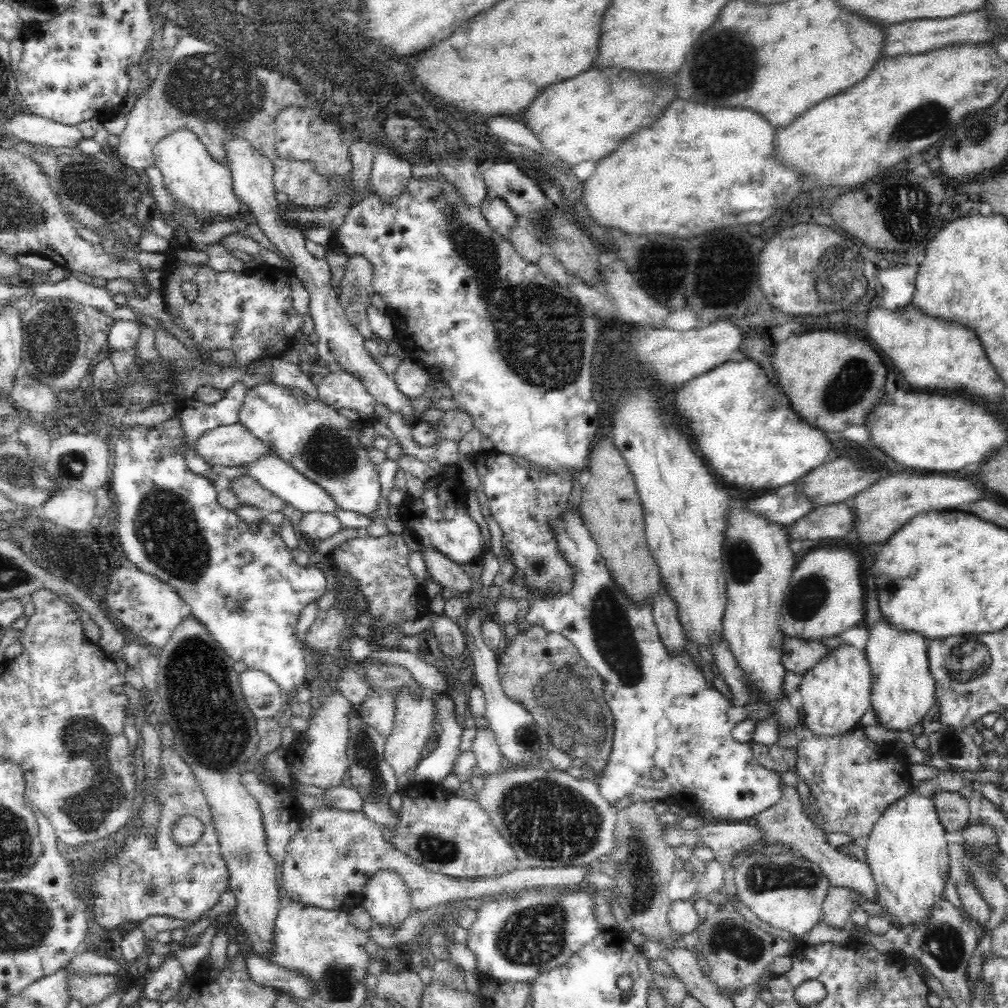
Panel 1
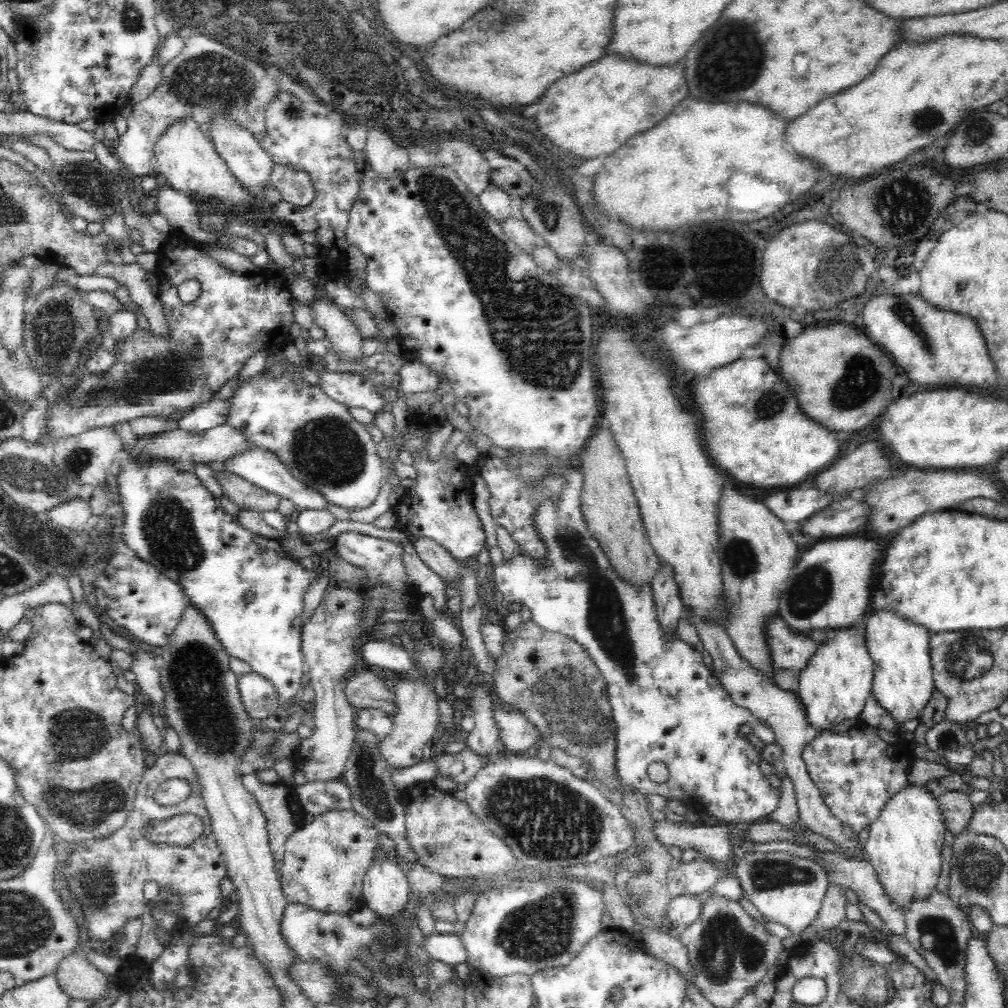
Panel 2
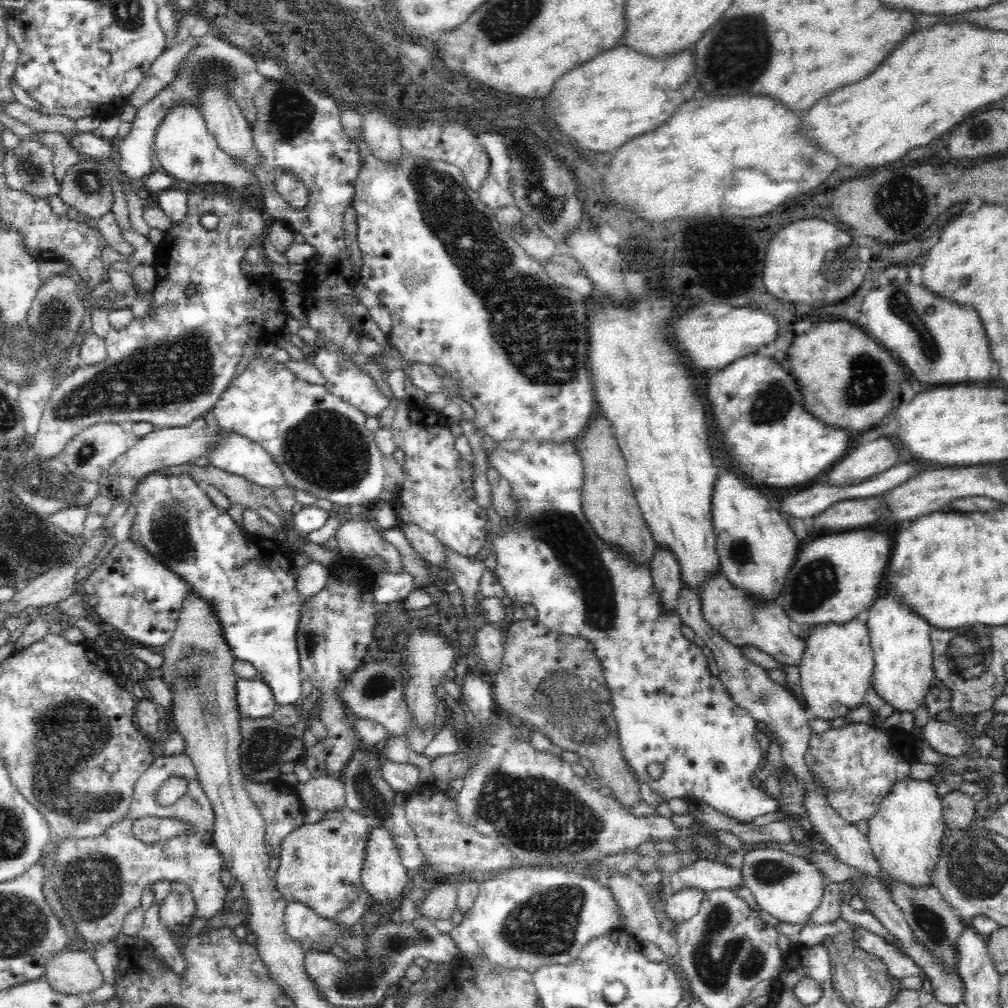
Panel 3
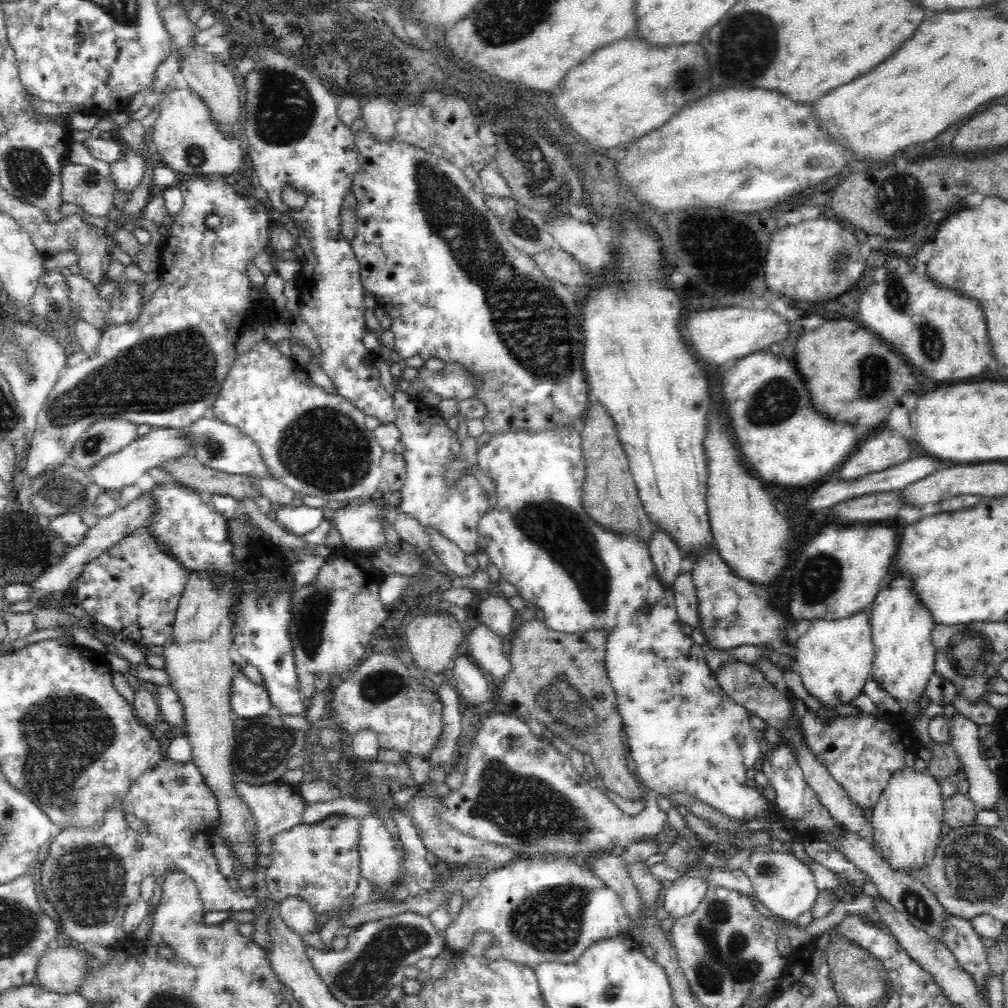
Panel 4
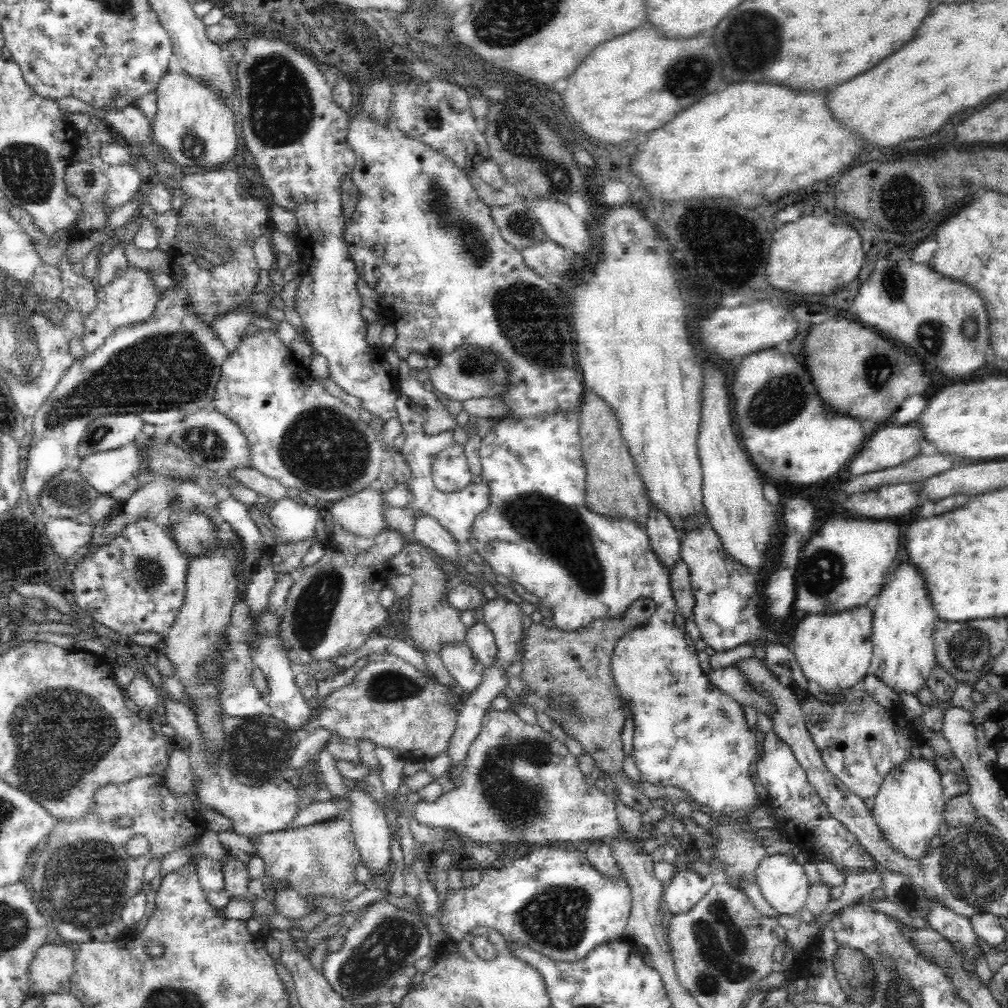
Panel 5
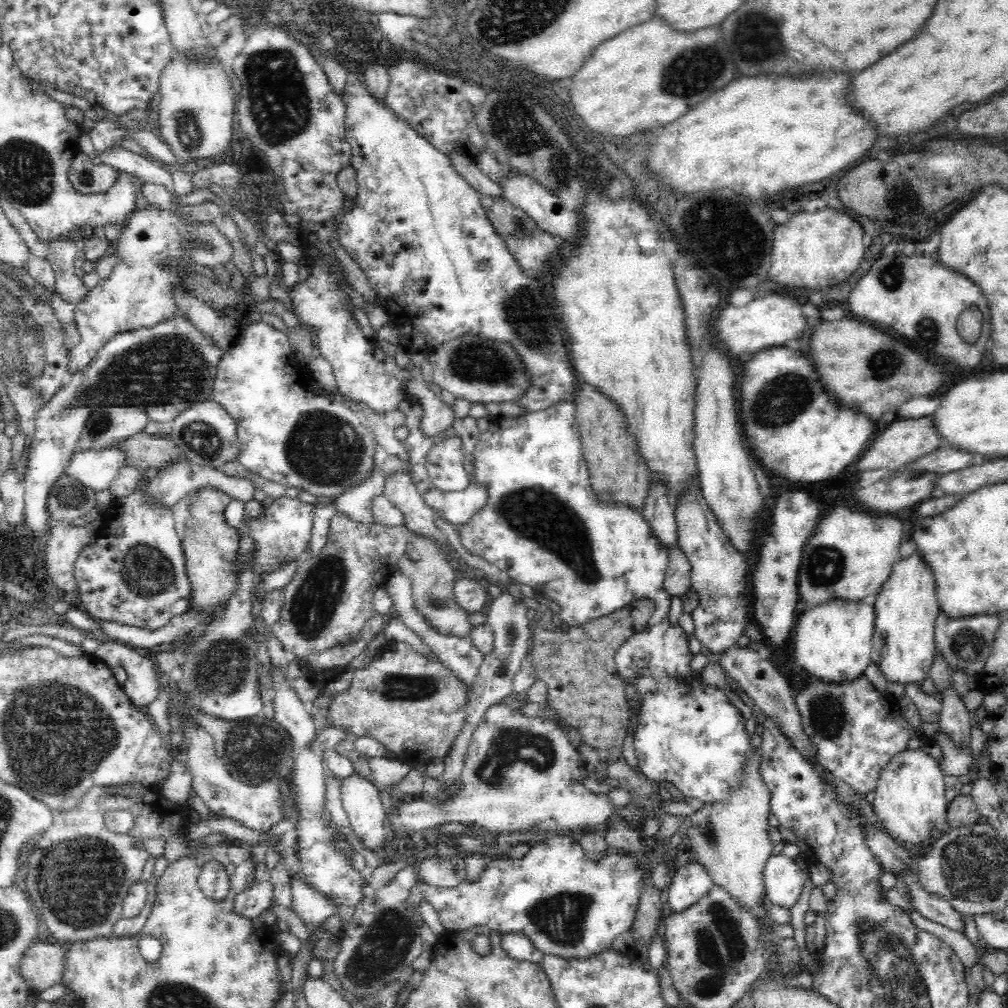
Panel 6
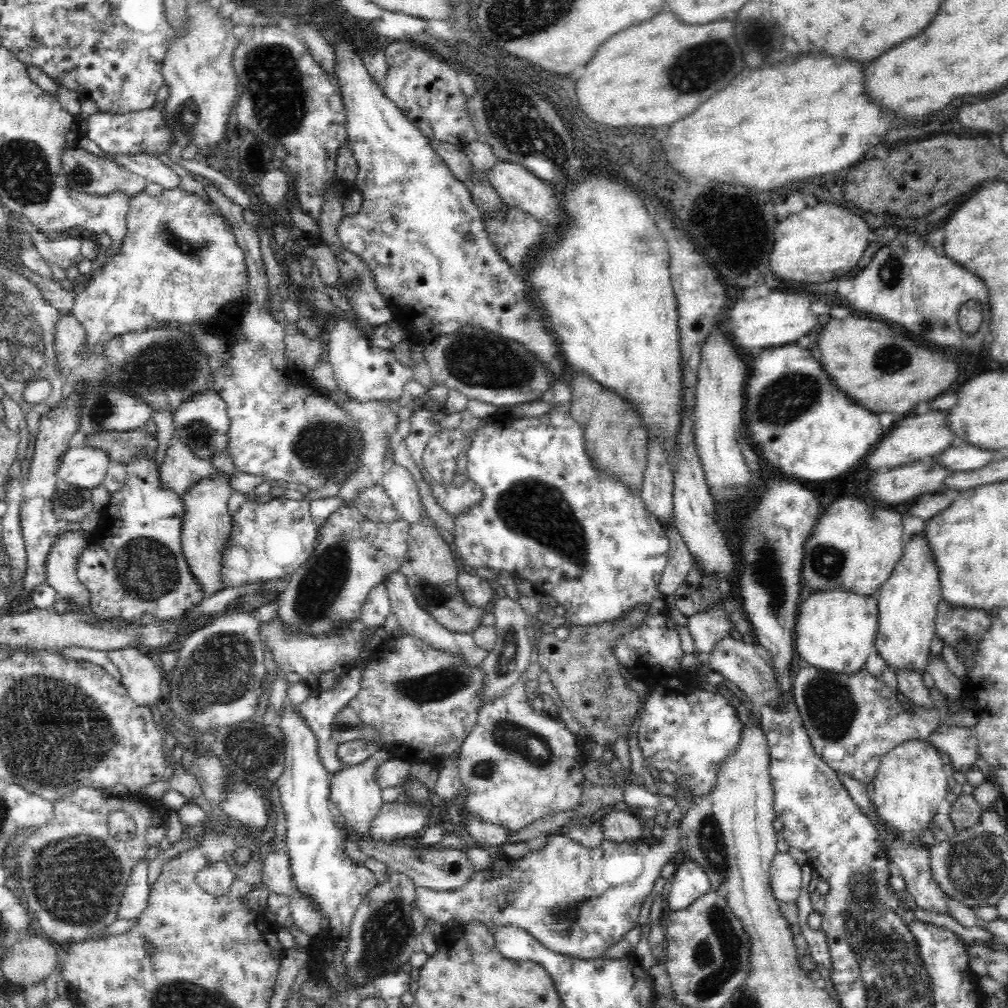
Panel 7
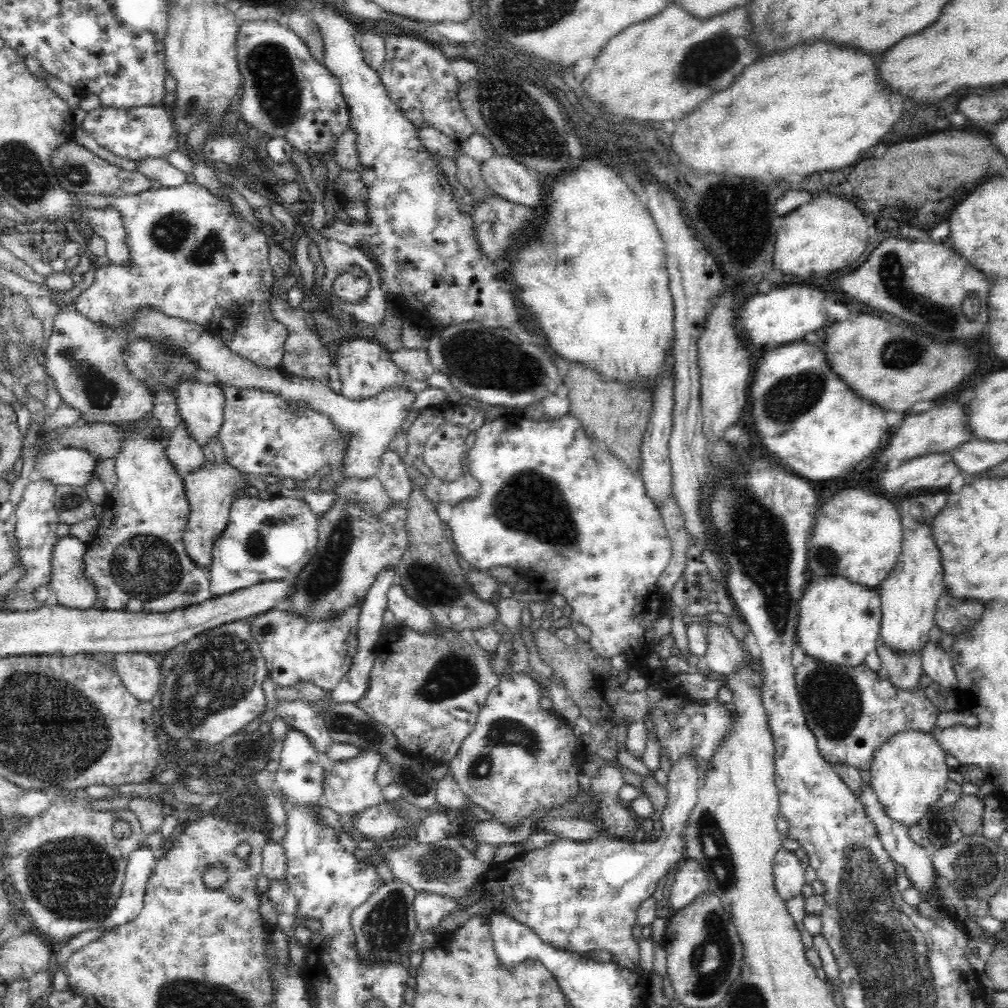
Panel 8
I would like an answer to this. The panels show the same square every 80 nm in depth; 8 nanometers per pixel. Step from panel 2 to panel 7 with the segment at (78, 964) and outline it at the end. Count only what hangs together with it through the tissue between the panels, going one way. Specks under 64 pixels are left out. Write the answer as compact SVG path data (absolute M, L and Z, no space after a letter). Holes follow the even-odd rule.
M45 938L20 940L1 962L1 971L5 979L22 987L44 983L59 964L56 949Z

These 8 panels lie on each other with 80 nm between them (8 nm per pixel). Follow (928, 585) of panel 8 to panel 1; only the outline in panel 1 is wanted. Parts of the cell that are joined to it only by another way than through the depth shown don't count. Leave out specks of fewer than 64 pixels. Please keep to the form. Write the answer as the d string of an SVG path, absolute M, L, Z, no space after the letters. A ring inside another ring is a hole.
M882 618L872 630L865 655L872 673L871 708L876 722L887 730L908 732L935 704L935 684L927 655L927 641L920 633L897 629Z

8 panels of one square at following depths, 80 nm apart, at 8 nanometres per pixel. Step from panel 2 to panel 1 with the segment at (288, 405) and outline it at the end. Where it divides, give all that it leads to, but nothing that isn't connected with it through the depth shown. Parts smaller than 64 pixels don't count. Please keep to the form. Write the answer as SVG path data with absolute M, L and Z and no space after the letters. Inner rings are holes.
M255 386L246 394L240 410L240 424L272 447L277 457L292 464L300 475L328 492L340 509L366 515L376 525L384 524L385 520L379 517L378 468L368 462L366 448L358 444L358 426L340 416L331 405L314 398L294 398L280 386Z

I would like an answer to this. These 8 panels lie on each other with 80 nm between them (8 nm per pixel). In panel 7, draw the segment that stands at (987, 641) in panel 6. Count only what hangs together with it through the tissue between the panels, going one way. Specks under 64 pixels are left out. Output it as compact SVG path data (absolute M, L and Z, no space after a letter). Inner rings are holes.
M941 600L937 608L935 634L944 646L952 647L960 662L973 656L975 646L990 626L989 613L963 609Z

